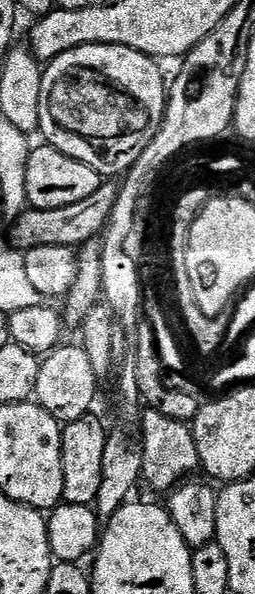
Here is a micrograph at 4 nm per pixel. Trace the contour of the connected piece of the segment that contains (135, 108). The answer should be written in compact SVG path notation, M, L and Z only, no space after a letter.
M85 44L79 48L68 50L64 54L57 56L54 60L49 61L45 65L46 73L41 73L40 76L42 85L40 86L40 122L38 127L40 129L40 136L46 139L43 141L49 147L68 154L68 158L76 158L76 162L84 162L88 166L92 166L92 170L96 170L99 177L118 178L129 172L131 166L138 161L140 154L148 146L148 142L152 142L152 138L158 132L158 127L166 119L168 80L167 77L162 77L158 64L159 61L155 57L146 56L143 52L137 52L128 46L120 46L119 44Z

